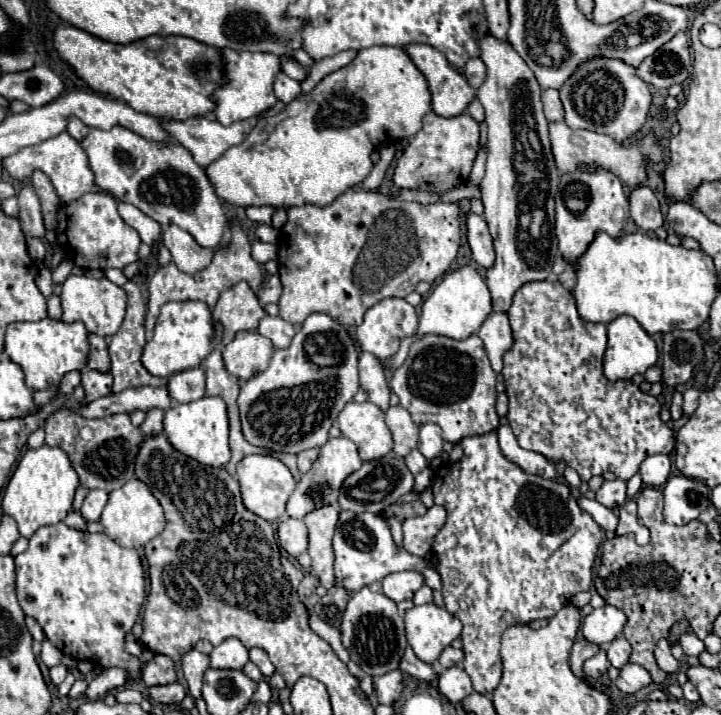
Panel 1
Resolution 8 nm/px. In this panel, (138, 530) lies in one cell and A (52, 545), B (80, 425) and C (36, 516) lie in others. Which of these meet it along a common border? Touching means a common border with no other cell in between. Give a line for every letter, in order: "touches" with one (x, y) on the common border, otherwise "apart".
A: touches (120, 544)
B: touches (122, 485)
C: apart

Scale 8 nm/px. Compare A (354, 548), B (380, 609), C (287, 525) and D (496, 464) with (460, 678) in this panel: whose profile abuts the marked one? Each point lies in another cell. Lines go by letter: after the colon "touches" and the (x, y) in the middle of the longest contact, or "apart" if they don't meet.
A: apart
B: apart
C: apart
D: touches (468, 676)

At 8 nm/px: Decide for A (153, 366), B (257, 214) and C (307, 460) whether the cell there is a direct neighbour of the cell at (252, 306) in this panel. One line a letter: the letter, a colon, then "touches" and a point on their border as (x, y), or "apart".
A: touches (219, 323)
B: apart
C: apart

